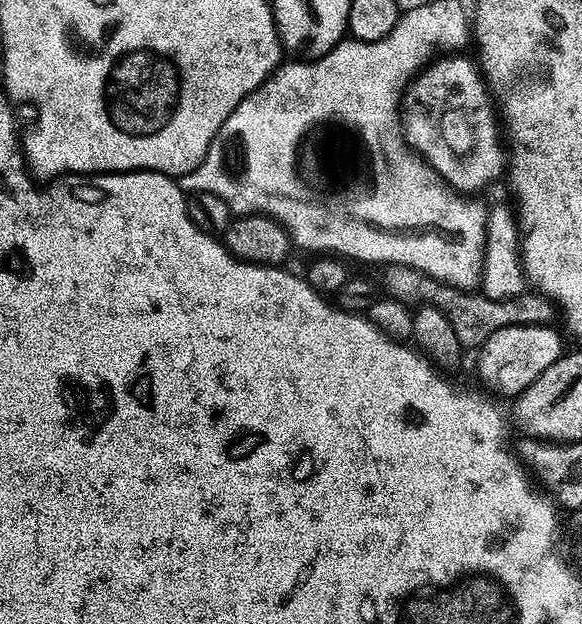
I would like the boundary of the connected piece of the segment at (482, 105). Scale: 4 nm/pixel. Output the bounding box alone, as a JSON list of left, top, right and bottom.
[402,54,506,194]

